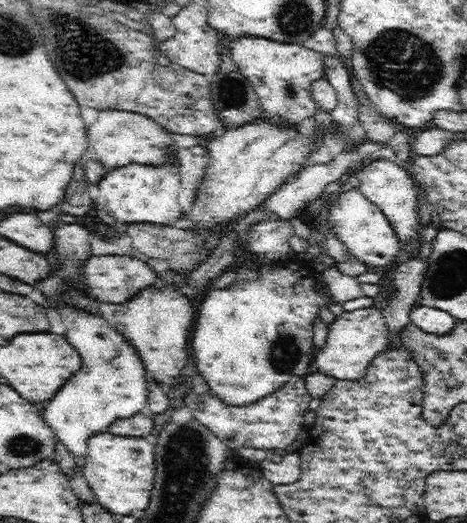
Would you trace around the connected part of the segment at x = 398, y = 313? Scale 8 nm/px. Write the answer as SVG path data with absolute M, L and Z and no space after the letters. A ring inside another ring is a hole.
M418 256L411 257L408 261L396 267L394 285L396 286L395 296L393 296L388 305L388 309L382 311L387 328L392 335L394 343L398 343L400 331L406 329L410 323L410 311L419 303L422 291L423 281L429 270L429 258L420 260Z

